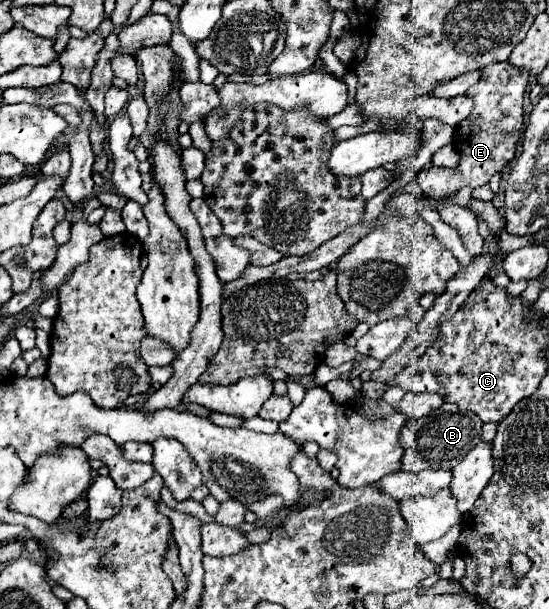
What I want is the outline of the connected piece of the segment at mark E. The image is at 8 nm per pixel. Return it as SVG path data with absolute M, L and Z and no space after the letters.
M496 62L480 70L480 80L468 88L466 96L474 100L474 110L486 112L486 116L470 116L456 126L460 148L460 164L456 168L430 168L418 174L418 184L422 186L426 196L446 198L446 194L454 194L454 190L460 190L462 186L484 186L496 172L502 172L508 166L508 162L514 158L516 142L524 124L522 100L526 86L528 72L510 62Z

